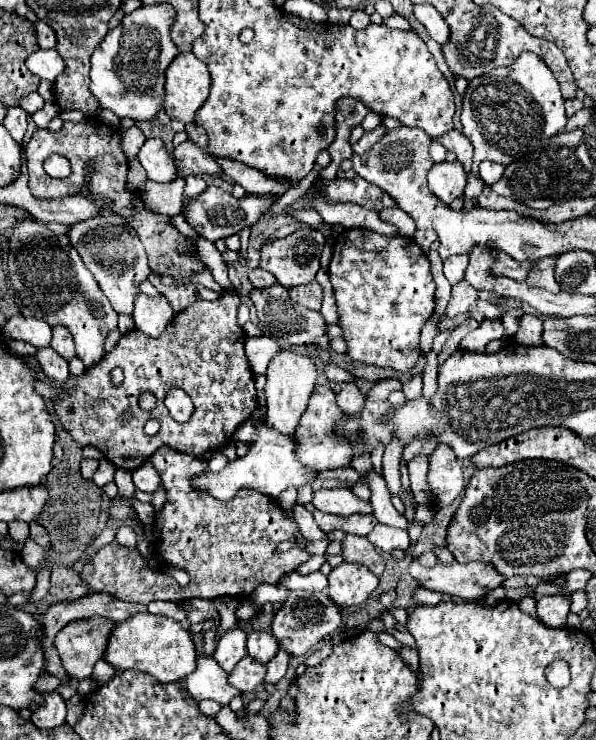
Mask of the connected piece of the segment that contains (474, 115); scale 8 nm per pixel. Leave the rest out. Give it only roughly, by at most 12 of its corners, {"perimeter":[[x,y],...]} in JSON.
{"perimeter":[[535,53],[473,79],[463,135],[507,165],[565,129]]}

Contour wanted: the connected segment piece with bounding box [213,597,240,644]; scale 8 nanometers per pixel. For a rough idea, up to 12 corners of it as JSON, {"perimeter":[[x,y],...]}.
{"perimeter":[[239,597],[213,600],[220,615],[215,643],[235,627]]}

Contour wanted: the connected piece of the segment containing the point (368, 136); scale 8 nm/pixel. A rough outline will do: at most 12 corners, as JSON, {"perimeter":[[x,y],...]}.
{"perimeter":[[383,125],[365,131],[365,135],[353,145],[355,153],[369,151],[387,129]]}

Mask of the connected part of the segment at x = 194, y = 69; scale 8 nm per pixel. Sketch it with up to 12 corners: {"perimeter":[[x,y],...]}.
{"perimeter":[[179,53],[165,71],[165,113],[183,123],[209,95],[207,65]]}

